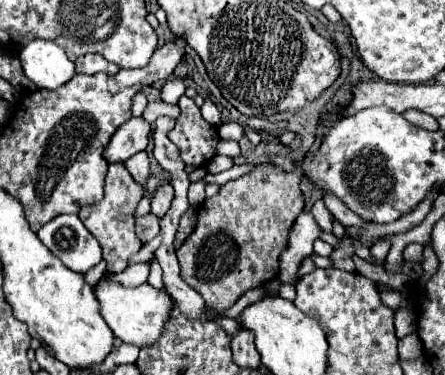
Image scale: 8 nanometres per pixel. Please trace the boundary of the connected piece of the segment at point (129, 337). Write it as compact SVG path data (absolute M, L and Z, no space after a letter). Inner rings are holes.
M102 280L94 286L94 296L100 302L100 314L104 322L110 326L110 330L128 344L134 346L150 346L160 338L164 330L164 322L172 314L172 300L164 290L156 290L148 284L142 284L138 288L124 288L122 284Z

